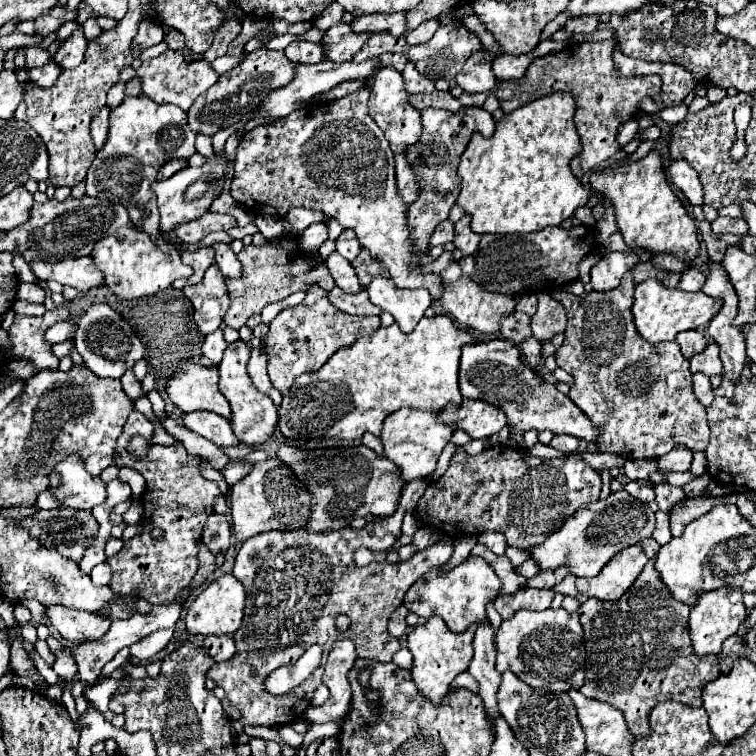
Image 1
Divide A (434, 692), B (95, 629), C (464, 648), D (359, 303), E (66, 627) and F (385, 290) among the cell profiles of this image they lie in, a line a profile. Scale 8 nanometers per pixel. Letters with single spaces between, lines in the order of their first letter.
A C
B E
D
F

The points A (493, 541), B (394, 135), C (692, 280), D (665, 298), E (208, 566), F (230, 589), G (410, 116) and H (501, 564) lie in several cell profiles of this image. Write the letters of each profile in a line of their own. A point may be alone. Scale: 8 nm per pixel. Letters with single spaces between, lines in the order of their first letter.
A
B G
C
D
E
F
H

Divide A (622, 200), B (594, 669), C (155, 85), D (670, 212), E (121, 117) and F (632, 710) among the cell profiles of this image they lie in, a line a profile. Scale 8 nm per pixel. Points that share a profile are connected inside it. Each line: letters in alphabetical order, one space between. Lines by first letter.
A D
B F
C
E

